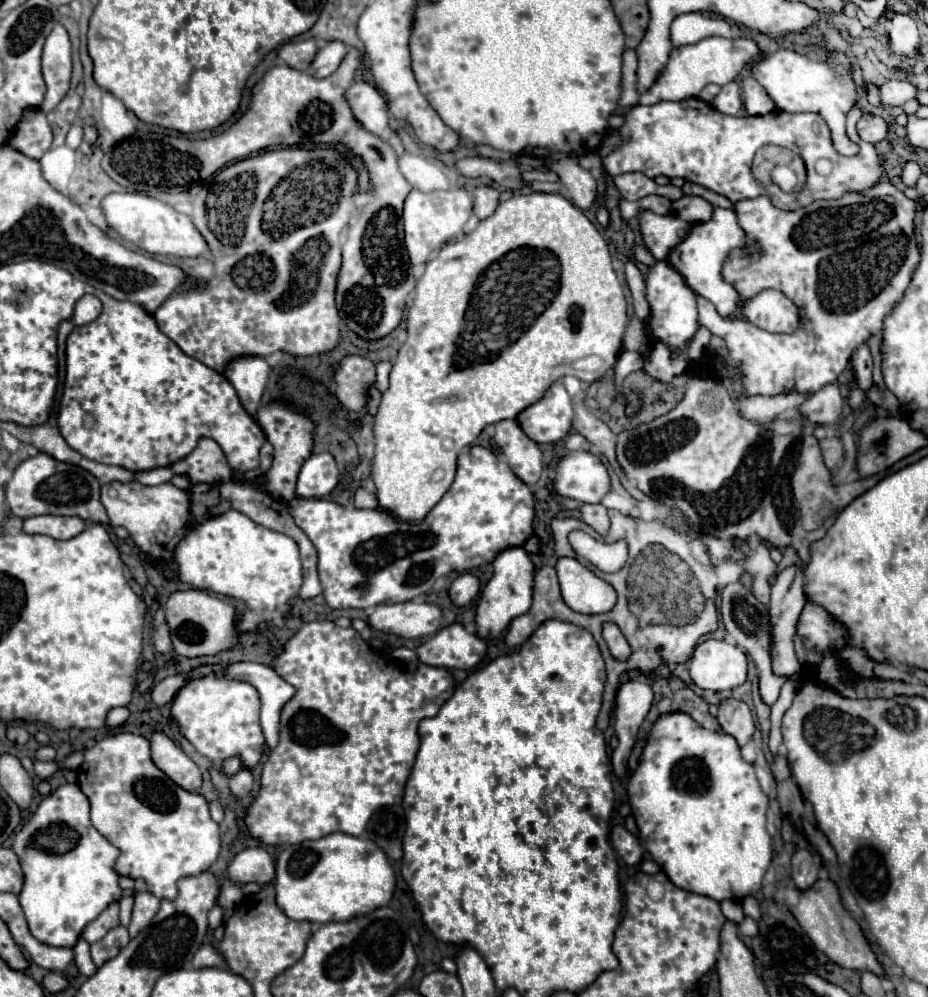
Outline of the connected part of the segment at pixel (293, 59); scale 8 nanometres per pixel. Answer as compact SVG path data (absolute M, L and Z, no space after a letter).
M307 39L307 41L293 41L293 43L285 43L279 49L279 59L285 61L289 67L299 69L299 71L307 71L317 55L319 43L317 39Z

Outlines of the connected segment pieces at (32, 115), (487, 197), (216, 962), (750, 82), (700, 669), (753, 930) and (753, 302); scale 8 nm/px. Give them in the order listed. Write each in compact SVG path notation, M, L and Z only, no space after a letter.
M31 107L29 111L25 111L15 127L15 133L11 135L11 145L33 159L39 159L51 147L51 141L51 125L39 107Z
M481 185L477 189L473 189L473 211L479 219L485 219L489 215L493 215L493 211L499 205L499 191L491 185Z
M203 945L193 957L193 967L201 969L201 967L227 967L227 965L223 957L213 949L213 945Z
M753 77L743 79L743 105L749 115L767 115L775 109L769 93Z
M707 639L695 647L689 673L701 689L735 689L747 679L747 655L723 639Z
M745 917L745 921L738 924L738 932L742 937L754 937L758 934L758 931L757 922L750 917Z
M765 289L741 303L743 315L769 333L793 333L801 319L797 305L777 289Z

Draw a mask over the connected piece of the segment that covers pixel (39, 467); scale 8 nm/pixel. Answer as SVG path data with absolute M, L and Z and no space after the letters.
M45 453L29 457L21 465L17 465L13 479L7 483L5 489L11 513L21 519L49 513L49 515L75 515L85 521L107 525L109 519L99 499L99 493L101 493L101 483L93 475L89 475L89 471L77 465L61 463Z

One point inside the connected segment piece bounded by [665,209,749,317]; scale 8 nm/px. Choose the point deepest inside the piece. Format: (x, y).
(698, 258)

